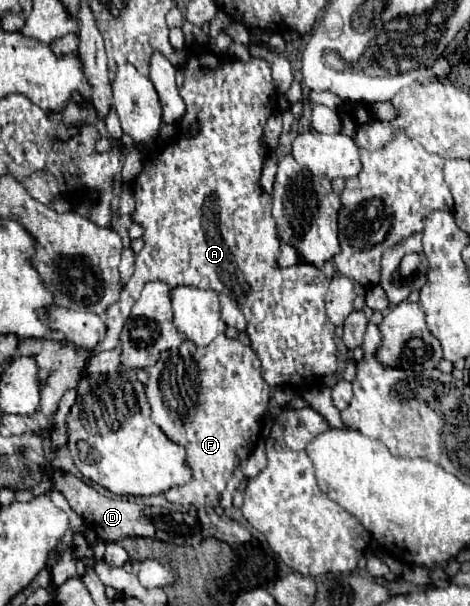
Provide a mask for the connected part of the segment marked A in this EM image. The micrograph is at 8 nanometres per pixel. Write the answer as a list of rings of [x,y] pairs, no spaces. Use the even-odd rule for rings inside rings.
[[[203,51],[199,55],[191,55],[183,71],[185,81],[179,93],[187,105],[187,111],[179,119],[179,143],[175,141],[165,149],[151,153],[143,161],[143,171],[133,183],[137,209],[131,219],[143,225],[145,247],[141,253],[137,253],[135,273],[123,287],[119,301],[105,315],[105,339],[91,351],[95,353],[117,347],[119,333],[145,283],[165,281],[169,287],[187,285],[235,295],[239,309],[247,317],[247,335],[251,339],[251,347],[261,361],[261,377],[269,387],[299,385],[301,373],[307,383],[317,381],[337,369],[337,347],[334,342],[336,327],[325,315],[329,279],[313,265],[295,265],[289,269],[281,269],[277,265],[281,243],[275,219],[271,215],[271,193],[263,191],[259,185],[263,161],[267,157],[267,147],[263,145],[263,127],[277,103],[271,67],[265,59],[257,57],[239,61],[221,59],[209,51]],[[195,121],[199,121],[199,131],[197,135],[191,135],[189,127]]]

